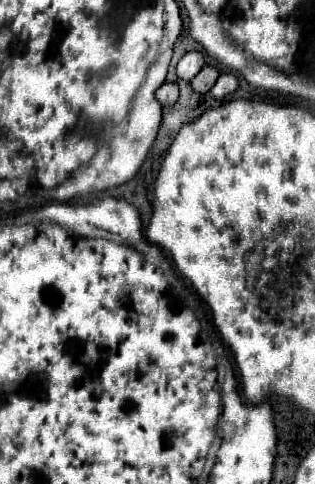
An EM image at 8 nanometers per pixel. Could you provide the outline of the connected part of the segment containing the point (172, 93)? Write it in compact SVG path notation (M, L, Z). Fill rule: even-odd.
M162 84L158 90L156 90L156 98L162 106L172 106L176 100L178 100L178 86L176 84Z

